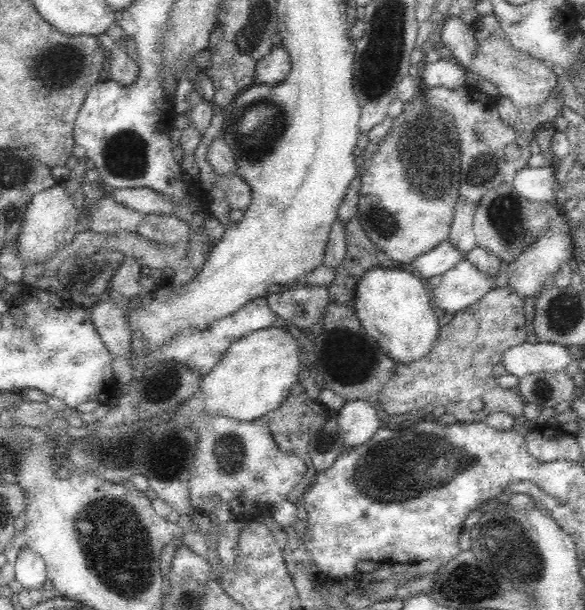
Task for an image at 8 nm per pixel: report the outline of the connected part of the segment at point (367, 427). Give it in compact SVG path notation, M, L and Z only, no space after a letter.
M366 400L346 402L336 414L336 418L340 430L338 438L342 438L344 446L366 444L376 434L376 430L380 430L376 408Z

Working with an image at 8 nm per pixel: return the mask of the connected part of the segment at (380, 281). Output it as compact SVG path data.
M368 270L356 284L356 314L372 340L378 340L384 354L396 364L420 362L426 358L440 338L440 318L436 318L436 306L430 300L428 288L420 276L412 276L404 270Z

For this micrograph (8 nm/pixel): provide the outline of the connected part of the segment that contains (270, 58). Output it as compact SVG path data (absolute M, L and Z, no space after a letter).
M274 46L268 56L256 62L256 84L278 86L292 72L292 60L284 46Z

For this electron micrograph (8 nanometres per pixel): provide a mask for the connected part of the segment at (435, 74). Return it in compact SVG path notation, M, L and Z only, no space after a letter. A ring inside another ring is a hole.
M442 54L438 56L438 62L432 64L422 64L422 84L424 88L460 88L468 84L468 70L462 68L452 56Z

